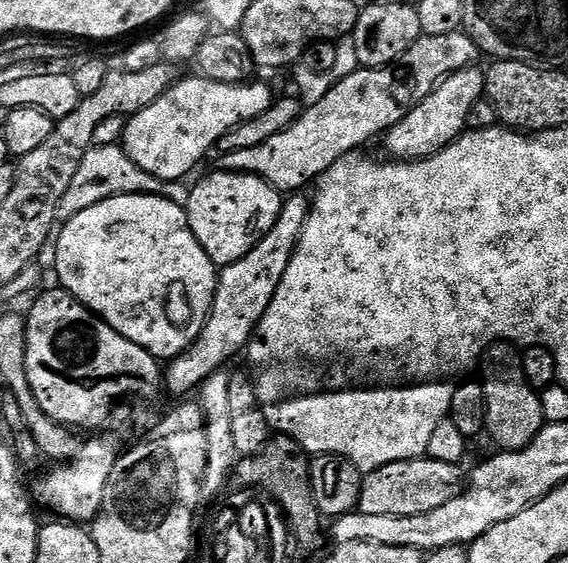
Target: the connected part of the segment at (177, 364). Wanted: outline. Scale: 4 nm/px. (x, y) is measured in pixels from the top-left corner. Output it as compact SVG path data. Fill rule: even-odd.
M291 193L286 196L281 213L269 229L269 233L245 257L230 263L218 272L219 285L215 288L215 303L211 306L211 316L199 335L199 340L183 355L170 360L165 371L165 387L179 397L187 397L198 392L204 381L213 373L224 370L227 362L235 354L242 352L251 341L255 327L265 317L265 309L273 301L273 293L277 293L277 285L281 285L281 277L285 277L285 269L289 269L292 253L297 249L299 238L309 212L309 199L303 193Z

